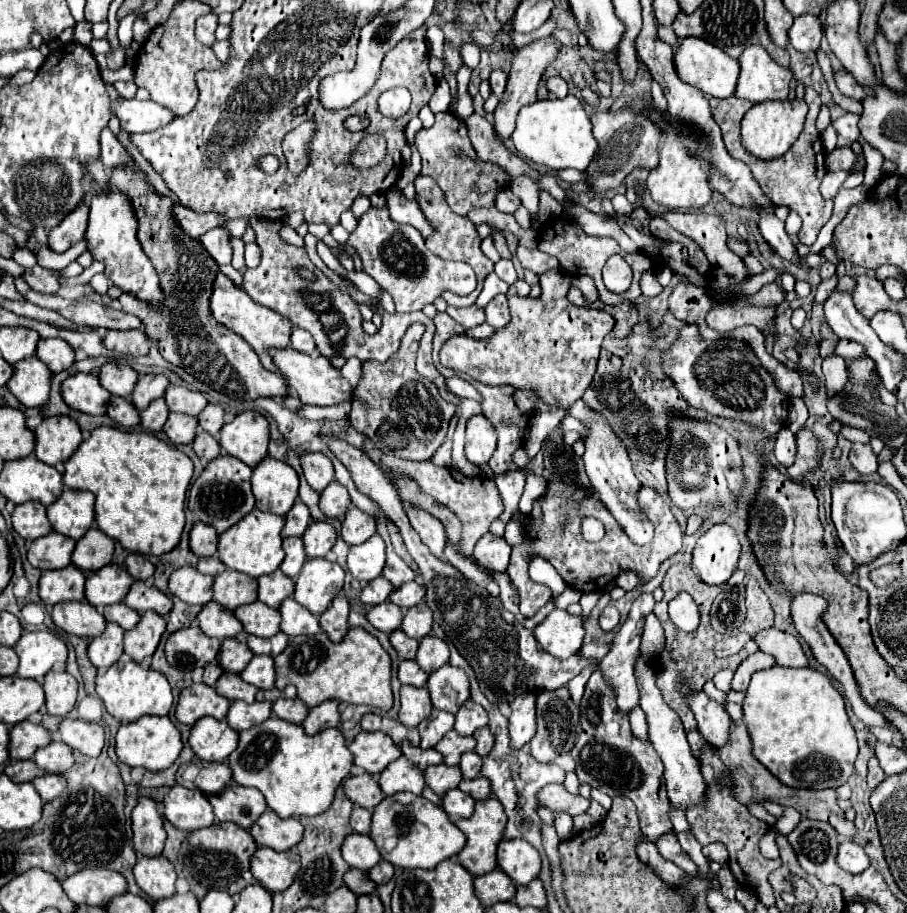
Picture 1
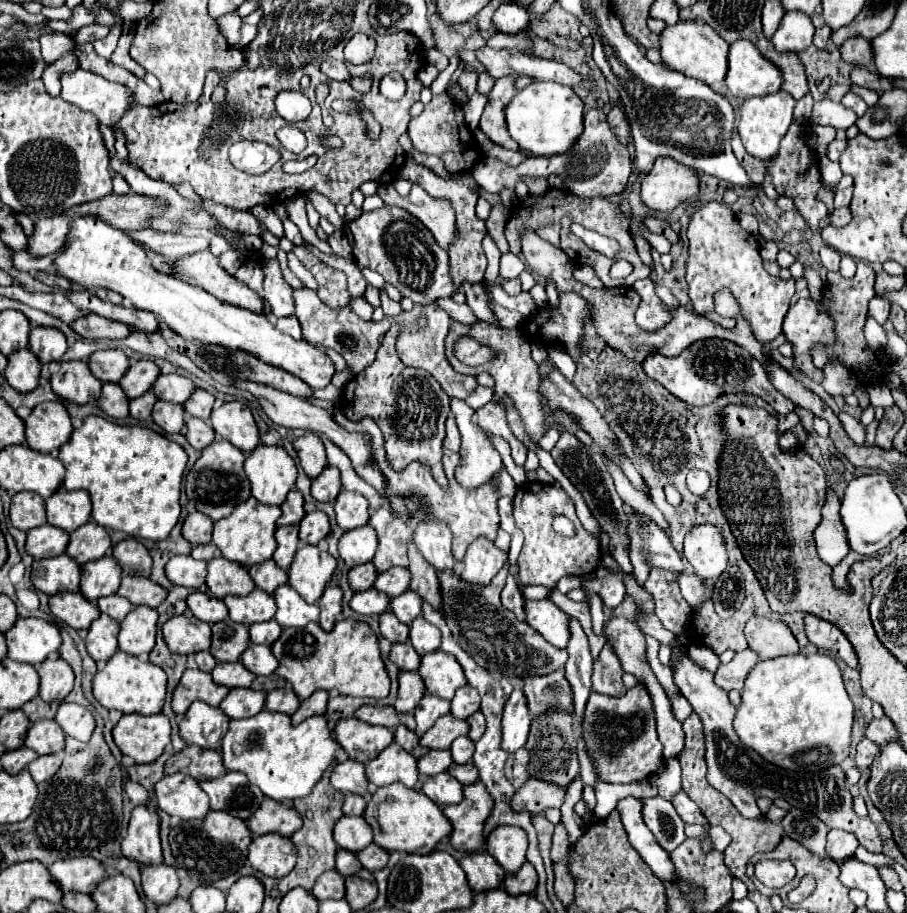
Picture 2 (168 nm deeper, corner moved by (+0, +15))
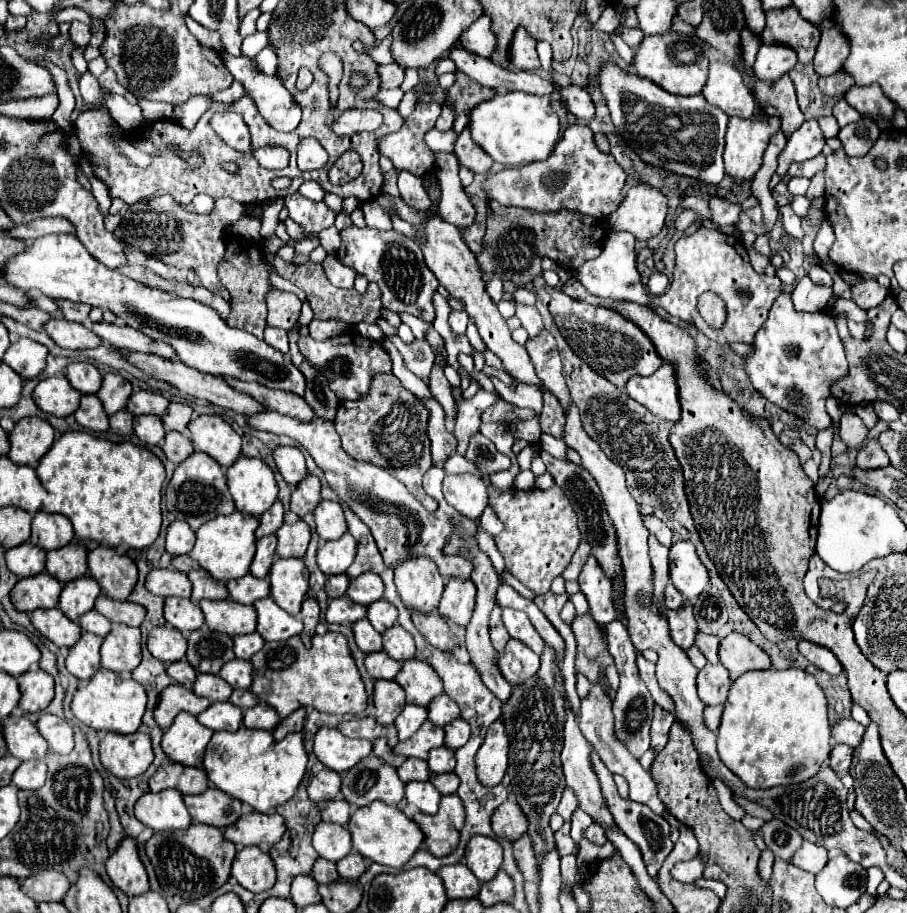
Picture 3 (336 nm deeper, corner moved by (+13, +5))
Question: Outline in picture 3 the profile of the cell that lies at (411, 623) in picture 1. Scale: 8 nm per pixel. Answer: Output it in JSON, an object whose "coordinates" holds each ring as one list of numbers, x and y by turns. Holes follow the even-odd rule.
{"coordinates":[[381,598,381,600,377,600,377,602,367,606,367,618,369,618,369,622,373,624,373,628,377,632,385,632,387,628,395,626,397,624,397,616,399,616,397,608,385,598]]}

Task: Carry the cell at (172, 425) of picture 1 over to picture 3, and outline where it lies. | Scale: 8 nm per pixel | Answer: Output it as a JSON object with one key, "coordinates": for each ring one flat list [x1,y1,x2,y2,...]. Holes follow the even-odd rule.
{"coordinates":[[145,414,145,416,135,416,135,422,133,422,133,428,135,428,135,434,137,438,143,442,143,444,157,444,161,446,163,438,165,438,165,428,163,428,163,422,159,416,153,416,153,414]]}

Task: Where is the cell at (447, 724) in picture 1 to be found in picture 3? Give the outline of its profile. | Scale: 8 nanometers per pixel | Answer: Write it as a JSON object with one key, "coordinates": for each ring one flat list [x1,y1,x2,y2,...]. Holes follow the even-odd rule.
{"coordinates":[[407,704,405,710,401,712,401,716,397,716,397,720,395,720,395,726,399,730,399,740,411,738,425,720,427,720,427,708]]}

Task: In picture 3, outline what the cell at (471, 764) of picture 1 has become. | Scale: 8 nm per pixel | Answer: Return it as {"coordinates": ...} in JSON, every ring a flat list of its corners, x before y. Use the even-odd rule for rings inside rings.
{"coordinates":[[447,746,433,748,429,752,429,768,433,774,443,774,443,772,453,772,455,770,455,754]]}

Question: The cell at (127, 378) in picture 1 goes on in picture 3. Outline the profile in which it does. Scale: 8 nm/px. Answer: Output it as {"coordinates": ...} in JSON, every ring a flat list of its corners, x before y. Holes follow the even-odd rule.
{"coordinates":[[91,362,69,364,65,376,71,382,71,386,75,386,75,390,79,390,81,394,97,394,103,384,101,372]]}

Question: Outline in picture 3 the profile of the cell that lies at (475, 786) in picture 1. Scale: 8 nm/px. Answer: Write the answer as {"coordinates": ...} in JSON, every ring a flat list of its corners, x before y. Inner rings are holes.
{"coordinates":[[455,772,449,774,431,774,429,782,441,792,441,794,453,794,459,788,459,778]]}

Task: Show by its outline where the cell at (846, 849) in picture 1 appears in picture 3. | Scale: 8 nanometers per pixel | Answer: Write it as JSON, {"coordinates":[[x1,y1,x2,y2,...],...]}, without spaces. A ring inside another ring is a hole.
{"coordinates":[[805,842,801,846,801,850,797,850,797,854,791,860,797,868,807,870,807,872,821,872,823,866,829,862,829,852,823,846,817,846,813,842]]}

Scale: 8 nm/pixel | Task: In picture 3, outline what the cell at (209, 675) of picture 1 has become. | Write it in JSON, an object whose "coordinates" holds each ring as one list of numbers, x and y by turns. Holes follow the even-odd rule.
{"coordinates":[[179,660,179,662,173,662,173,664,167,666,167,674,169,674,173,680,177,680,179,684,191,688,193,682,195,682,197,670,195,670,187,660]]}

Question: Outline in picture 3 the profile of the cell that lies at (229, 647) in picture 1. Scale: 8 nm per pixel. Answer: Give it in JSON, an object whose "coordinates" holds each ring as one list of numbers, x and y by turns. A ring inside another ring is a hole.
{"coordinates":[[207,626,191,632,187,644,187,660,197,672,219,674,221,666,235,658,233,640,227,634,209,630]]}

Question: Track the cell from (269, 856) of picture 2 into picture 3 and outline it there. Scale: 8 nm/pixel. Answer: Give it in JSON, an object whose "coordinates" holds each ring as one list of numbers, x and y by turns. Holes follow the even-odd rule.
{"coordinates":[[247,846,241,852,237,852,231,876,235,876,243,888,251,892,263,892,275,884,277,870,267,850]]}

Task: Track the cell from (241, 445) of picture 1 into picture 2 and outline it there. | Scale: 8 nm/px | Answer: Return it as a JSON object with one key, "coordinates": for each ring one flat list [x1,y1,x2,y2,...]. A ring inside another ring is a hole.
{"coordinates":[[226,402,214,408,210,422,218,438,232,442,242,452,252,452,258,446,258,426,246,404]]}

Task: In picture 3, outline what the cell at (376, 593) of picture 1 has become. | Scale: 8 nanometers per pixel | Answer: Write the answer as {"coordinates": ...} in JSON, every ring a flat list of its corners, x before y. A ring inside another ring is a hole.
{"coordinates":[[347,574,329,576,329,578,327,578,327,584,325,584,327,596,329,596,329,598,339,598,339,596,345,596,345,594,347,594,349,584,351,584,351,578,349,578]]}

